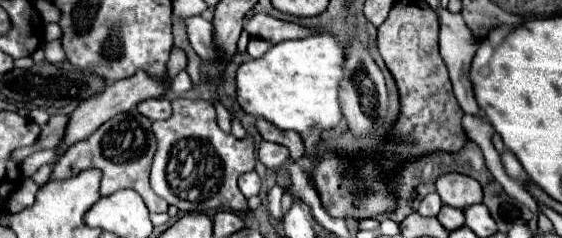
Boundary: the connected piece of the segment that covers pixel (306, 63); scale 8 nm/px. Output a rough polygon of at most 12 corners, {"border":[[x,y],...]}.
{"border":[[334,34],[240,64],[238,102],[304,136],[342,120],[346,48]]}

